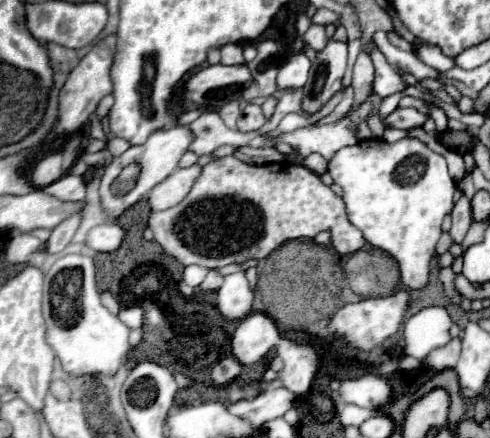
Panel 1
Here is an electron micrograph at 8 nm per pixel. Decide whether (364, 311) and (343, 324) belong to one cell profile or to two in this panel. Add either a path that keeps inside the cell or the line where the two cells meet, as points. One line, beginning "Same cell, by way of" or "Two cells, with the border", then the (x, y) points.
Same cell, by way of (354, 316)

